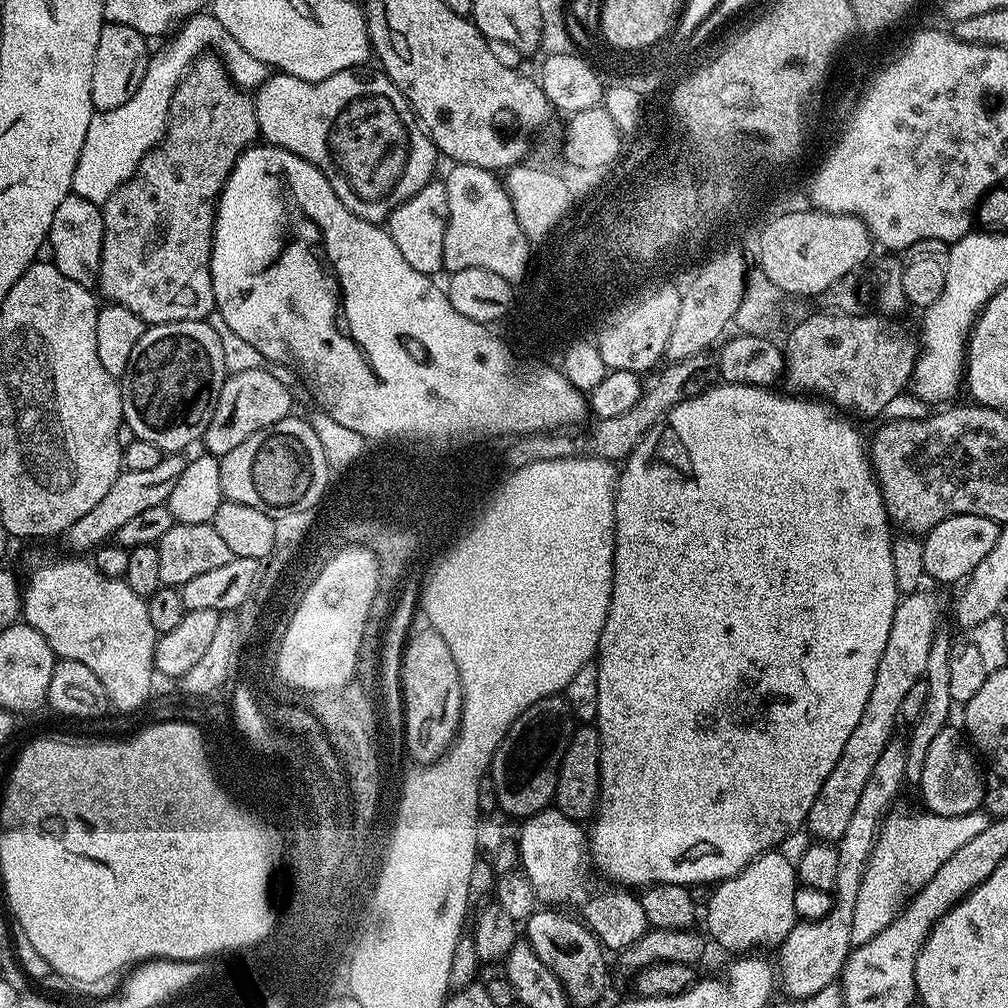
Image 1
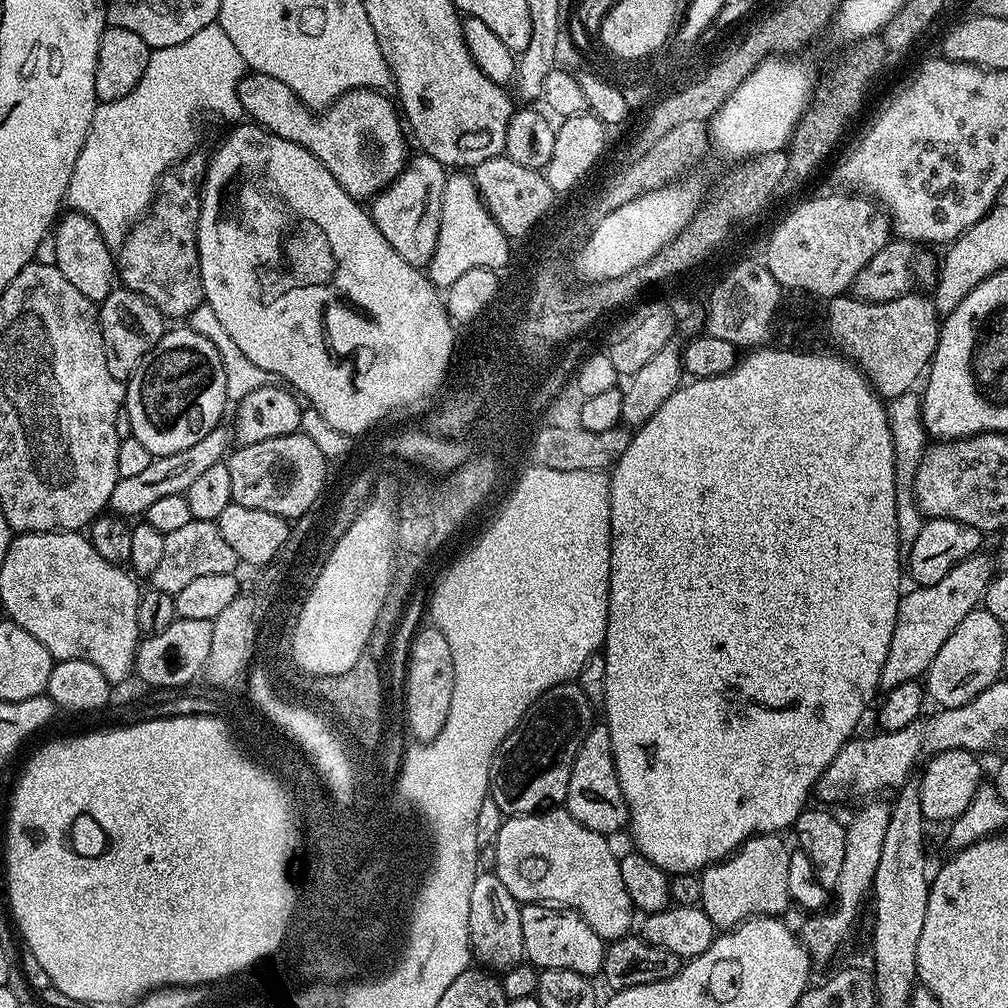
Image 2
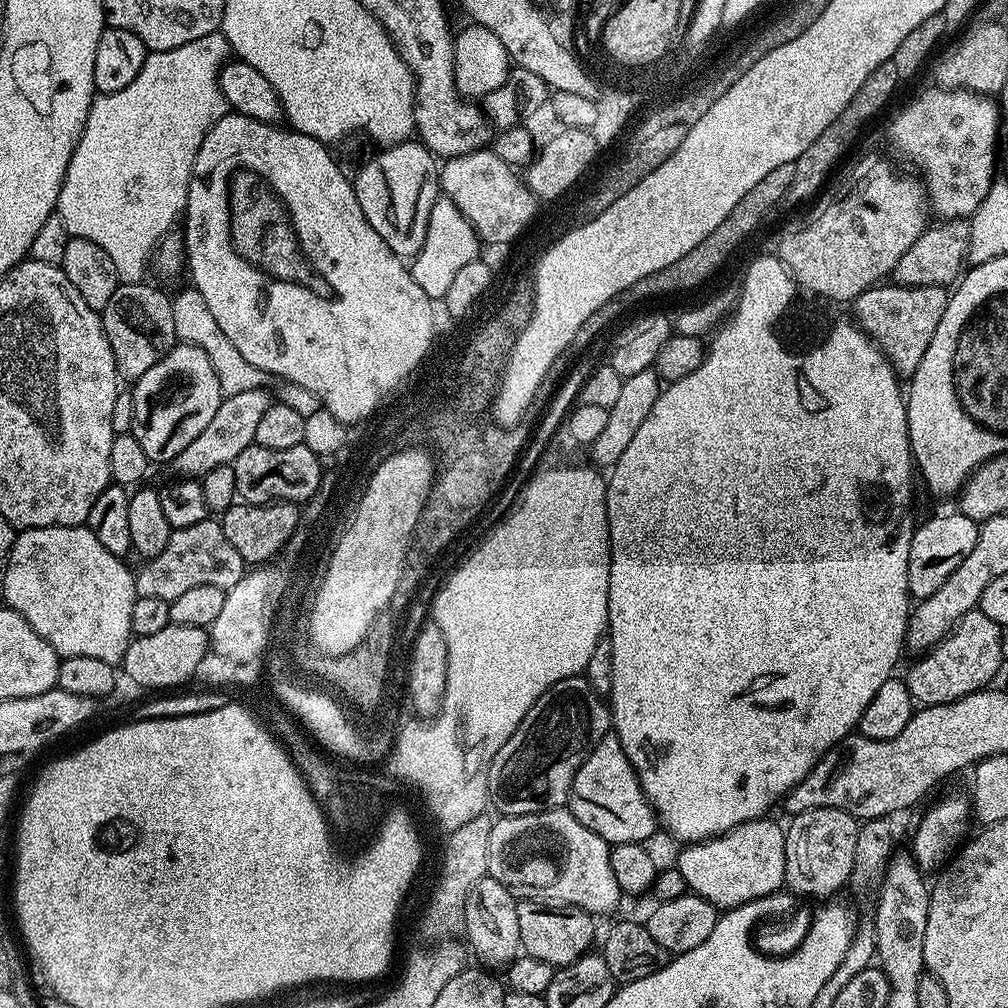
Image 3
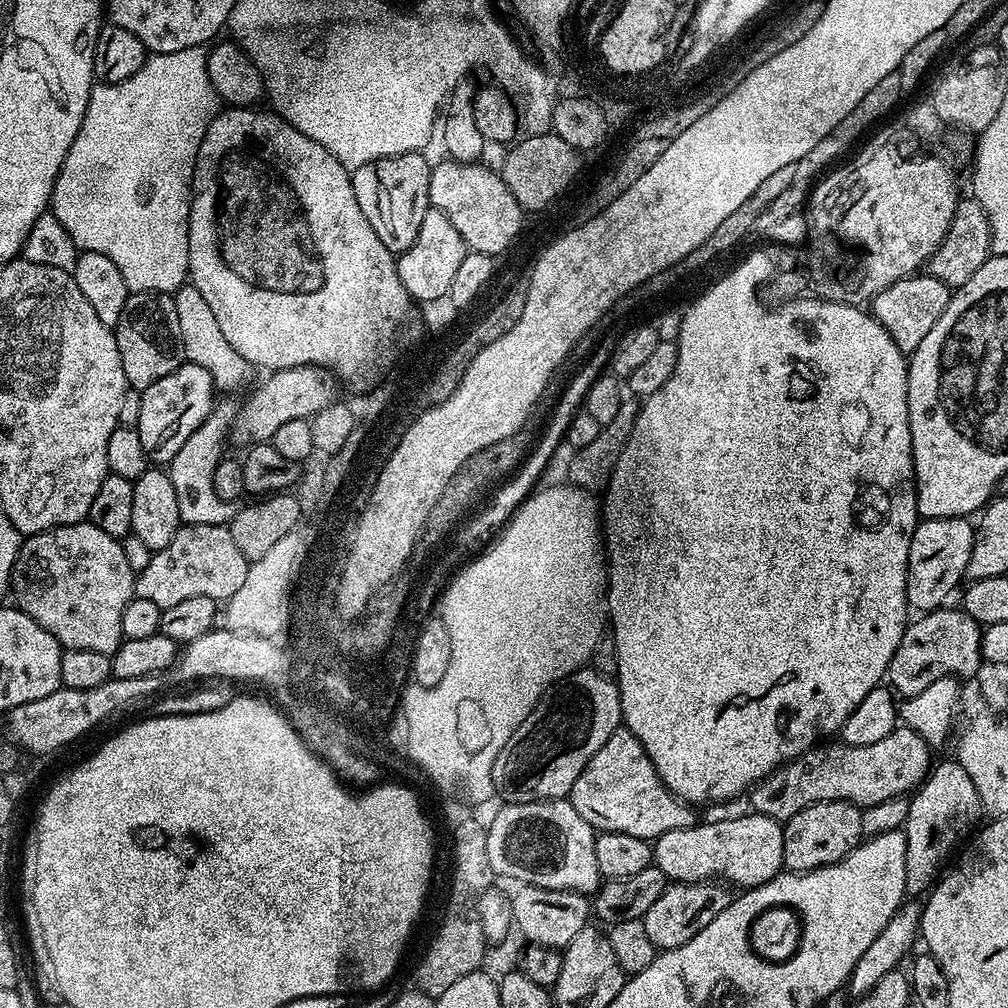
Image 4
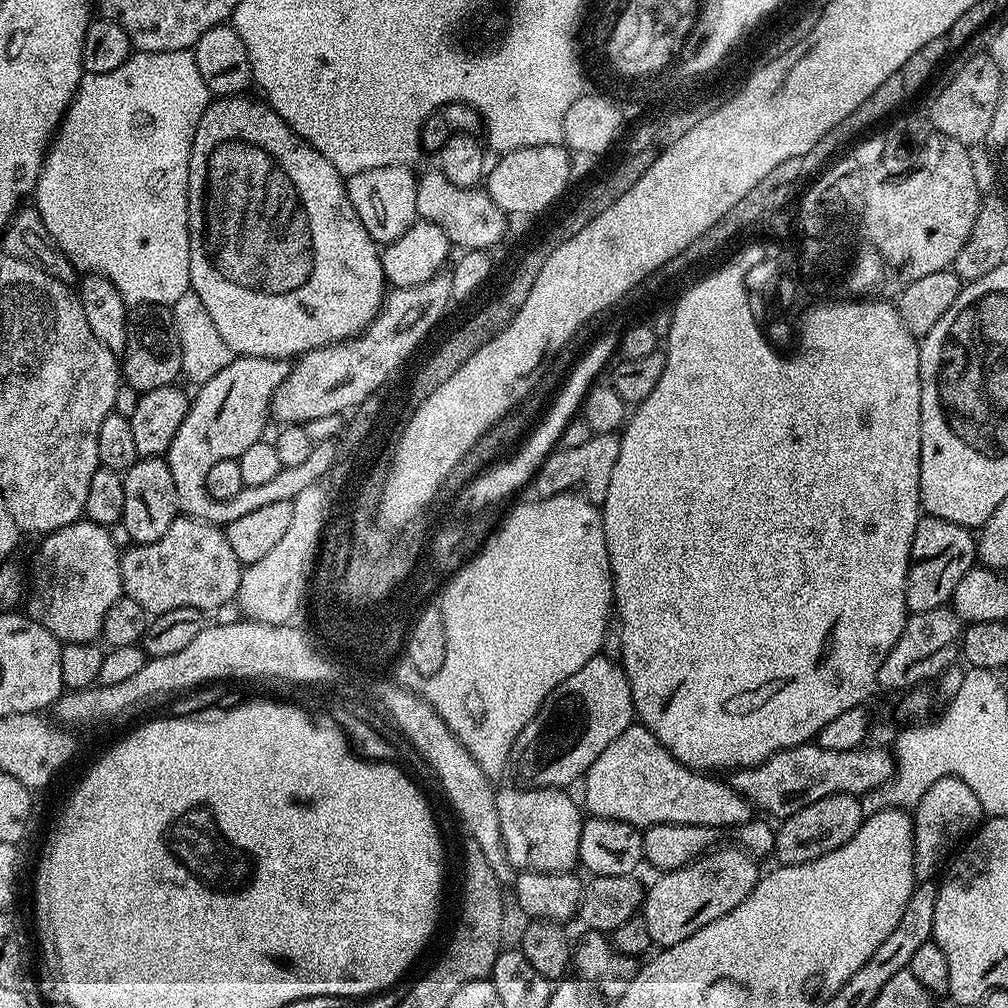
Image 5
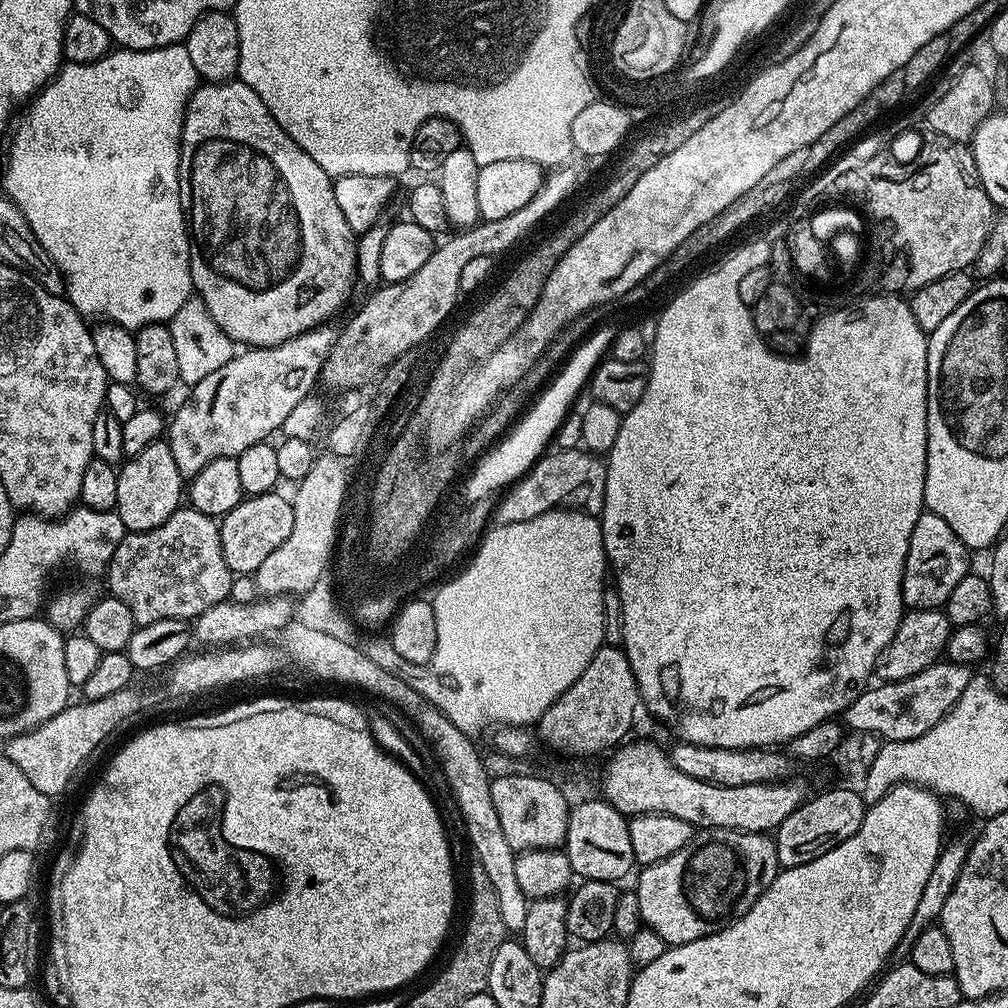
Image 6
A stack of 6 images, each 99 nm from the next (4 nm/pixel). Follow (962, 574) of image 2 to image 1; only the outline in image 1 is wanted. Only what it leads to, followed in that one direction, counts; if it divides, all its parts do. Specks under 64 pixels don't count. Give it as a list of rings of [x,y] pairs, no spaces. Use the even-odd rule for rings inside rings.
[[[921,590],[909,592],[903,598],[897,599],[894,622],[890,622],[890,638],[886,638],[886,650],[882,650],[878,674],[874,674],[874,687],[870,689],[866,710],[862,710],[858,726],[854,726],[854,731],[850,733],[850,738],[842,749],[842,758],[834,762],[830,778],[822,782],[822,790],[818,790],[814,806],[810,806],[806,832],[817,841],[839,842],[842,834],[846,834],[846,826],[858,807],[858,797],[861,796],[870,773],[874,771],[874,765],[878,758],[882,758],[882,750],[897,735],[896,724],[900,720],[902,701],[913,688],[914,682],[924,678],[926,658],[930,658],[930,646],[941,627],[939,624],[940,600],[934,593]]]

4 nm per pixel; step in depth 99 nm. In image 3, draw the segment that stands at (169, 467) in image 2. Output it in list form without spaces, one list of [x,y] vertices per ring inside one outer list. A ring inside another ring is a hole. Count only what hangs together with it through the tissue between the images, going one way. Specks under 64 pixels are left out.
[[[259,388],[224,396],[218,406],[218,414],[210,418],[206,430],[202,430],[202,434],[198,434],[198,438],[194,438],[194,442],[190,442],[190,446],[182,450],[182,454],[170,461],[173,472],[171,475],[176,478],[202,478],[207,472],[214,470],[214,466],[235,464],[242,450],[256,444],[258,422],[262,422],[262,414],[266,414],[266,410],[274,402],[273,397],[268,397],[268,394],[265,389]]]

